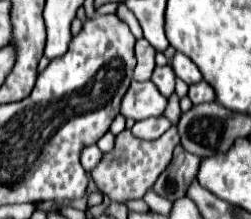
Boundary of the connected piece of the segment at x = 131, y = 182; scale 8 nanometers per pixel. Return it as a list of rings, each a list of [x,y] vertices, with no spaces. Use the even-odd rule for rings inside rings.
[[[173,125],[165,135],[153,141],[139,139],[129,129],[125,129],[115,137],[115,147],[109,153],[103,153],[99,165],[91,171],[91,177],[95,185],[99,187],[99,191],[105,193],[115,203],[127,203],[131,199],[141,199],[145,191],[149,191],[153,183],[157,181],[155,177],[159,177],[167,169],[177,143],[179,143],[179,137]]]

